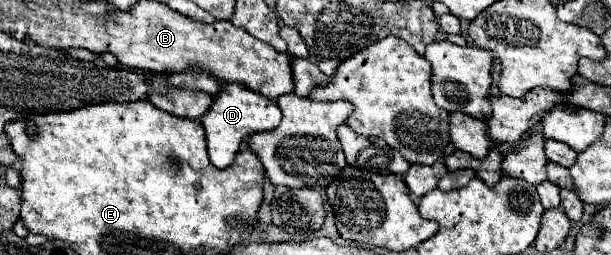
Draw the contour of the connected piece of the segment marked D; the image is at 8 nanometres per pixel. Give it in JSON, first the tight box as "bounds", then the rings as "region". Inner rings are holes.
{"bounds":[200,84,282,168],"region":[[[226,84],[214,98],[212,108],[200,118],[200,122],[206,130],[210,162],[216,168],[228,168],[234,162],[234,156],[236,156],[244,136],[248,136],[252,132],[274,130],[280,124],[280,120],[282,120],[282,112],[274,100],[268,100],[266,96],[252,92],[240,84]]]}

